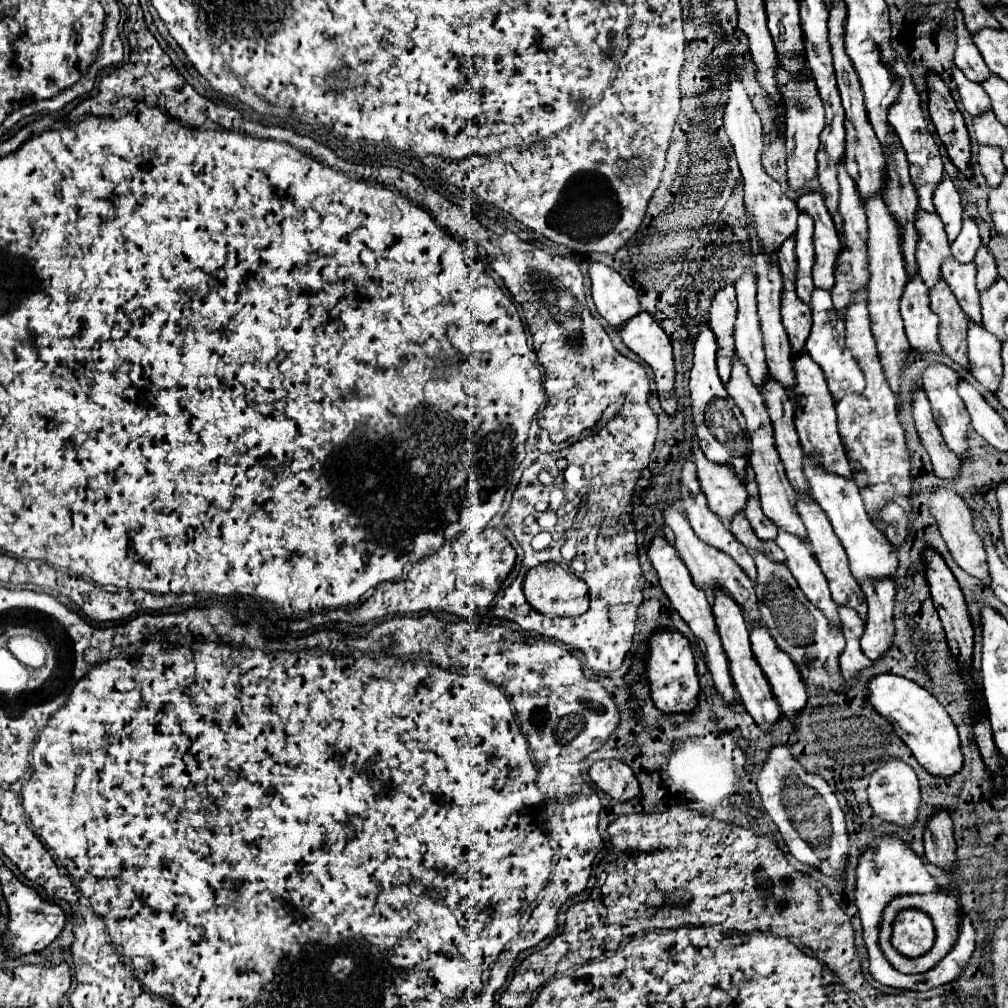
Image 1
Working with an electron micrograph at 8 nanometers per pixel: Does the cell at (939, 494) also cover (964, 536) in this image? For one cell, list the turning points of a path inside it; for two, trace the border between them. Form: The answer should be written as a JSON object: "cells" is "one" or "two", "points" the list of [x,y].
{"cells":"one","points":[[955,515]]}

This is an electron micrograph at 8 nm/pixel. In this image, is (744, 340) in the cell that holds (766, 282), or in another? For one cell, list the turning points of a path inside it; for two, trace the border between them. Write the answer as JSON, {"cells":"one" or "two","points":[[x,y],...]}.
{"cells":"two","points":[[753,269],[757,286],[757,315],[759,318],[759,327],[762,333],[763,347],[766,362],[768,365],[768,376]]}

